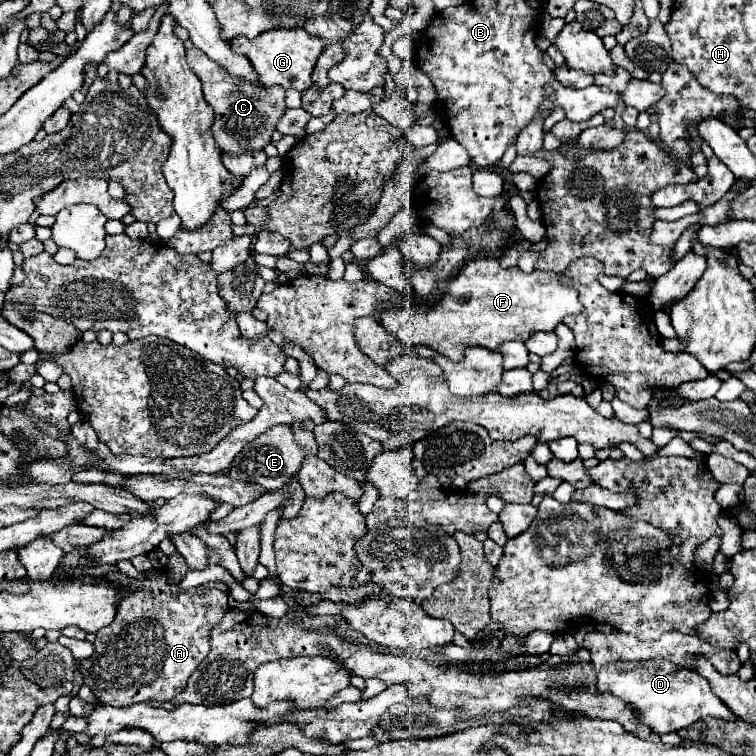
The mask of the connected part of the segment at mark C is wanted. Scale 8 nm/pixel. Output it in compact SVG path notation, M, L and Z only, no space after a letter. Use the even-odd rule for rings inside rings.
M199 48L187 50L187 62L203 82L203 94L207 104L213 106L215 122L211 126L211 134L221 154L241 154L243 150L251 150L251 152L263 150L271 142L271 136L275 132L279 118L287 112L285 88L251 86L239 78L231 78L231 74L223 70L223 66L211 62L211 58L207 58L207 54L203 54Z

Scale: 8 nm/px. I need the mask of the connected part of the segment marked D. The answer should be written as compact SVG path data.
M619 660L613 670L603 668L597 676L597 692L599 694L613 694L621 698L625 704L633 706L633 714L639 720L653 728L657 734L665 734L671 730L687 728L689 724L705 718L715 716L721 720L735 720L737 716L711 692L709 682L701 678L693 670L677 668L667 660L645 660L645 662L625 662Z

